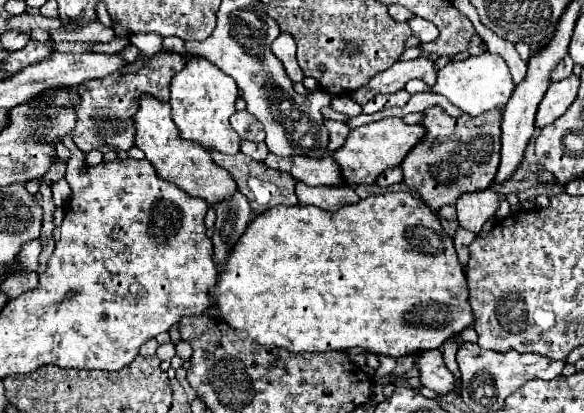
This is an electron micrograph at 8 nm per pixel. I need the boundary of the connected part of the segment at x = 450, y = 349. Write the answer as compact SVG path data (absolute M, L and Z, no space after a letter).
M452 336L450 340L446 340L442 344L442 354L444 354L444 364L446 368L454 374L456 378L456 394L460 394L460 370L458 370L458 364L456 364L456 352L460 348L460 336Z

